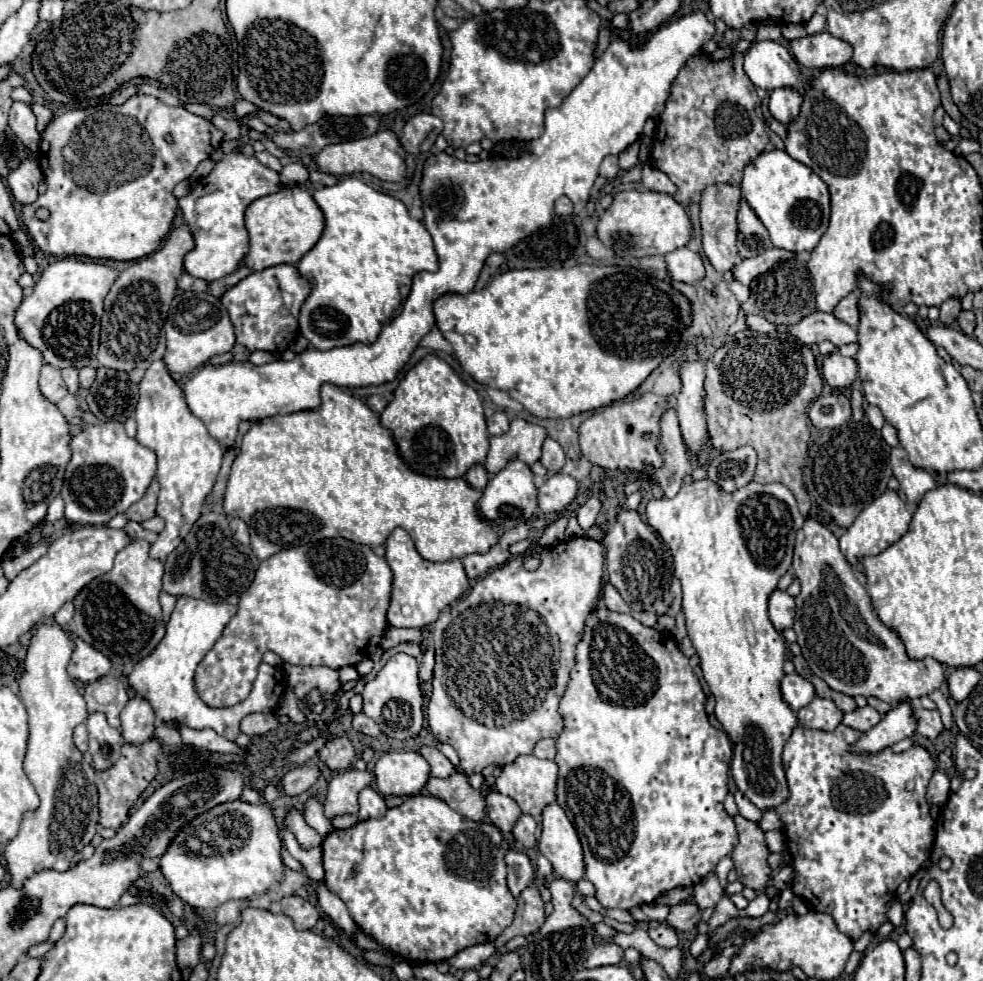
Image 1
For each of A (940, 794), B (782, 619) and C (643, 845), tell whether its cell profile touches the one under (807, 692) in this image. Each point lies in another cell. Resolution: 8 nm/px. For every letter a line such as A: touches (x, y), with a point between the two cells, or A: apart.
A: apart
B: apart
C: apart

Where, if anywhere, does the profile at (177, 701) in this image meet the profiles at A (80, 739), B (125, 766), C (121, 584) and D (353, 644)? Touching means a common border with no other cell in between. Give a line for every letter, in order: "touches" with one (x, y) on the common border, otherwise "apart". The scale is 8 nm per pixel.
A: apart
B: apart
C: touches (151, 651)
D: touches (202, 659)

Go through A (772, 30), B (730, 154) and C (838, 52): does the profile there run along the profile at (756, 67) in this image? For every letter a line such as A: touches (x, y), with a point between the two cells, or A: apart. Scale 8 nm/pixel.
A: touches (768, 39)
B: touches (745, 73)
C: touches (793, 57)

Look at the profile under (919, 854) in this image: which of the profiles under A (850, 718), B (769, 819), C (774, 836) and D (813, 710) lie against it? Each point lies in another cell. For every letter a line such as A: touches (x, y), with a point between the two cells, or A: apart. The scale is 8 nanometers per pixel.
A: touches (852, 727)
B: touches (777, 818)
C: touches (785, 838)
D: touches (818, 729)

